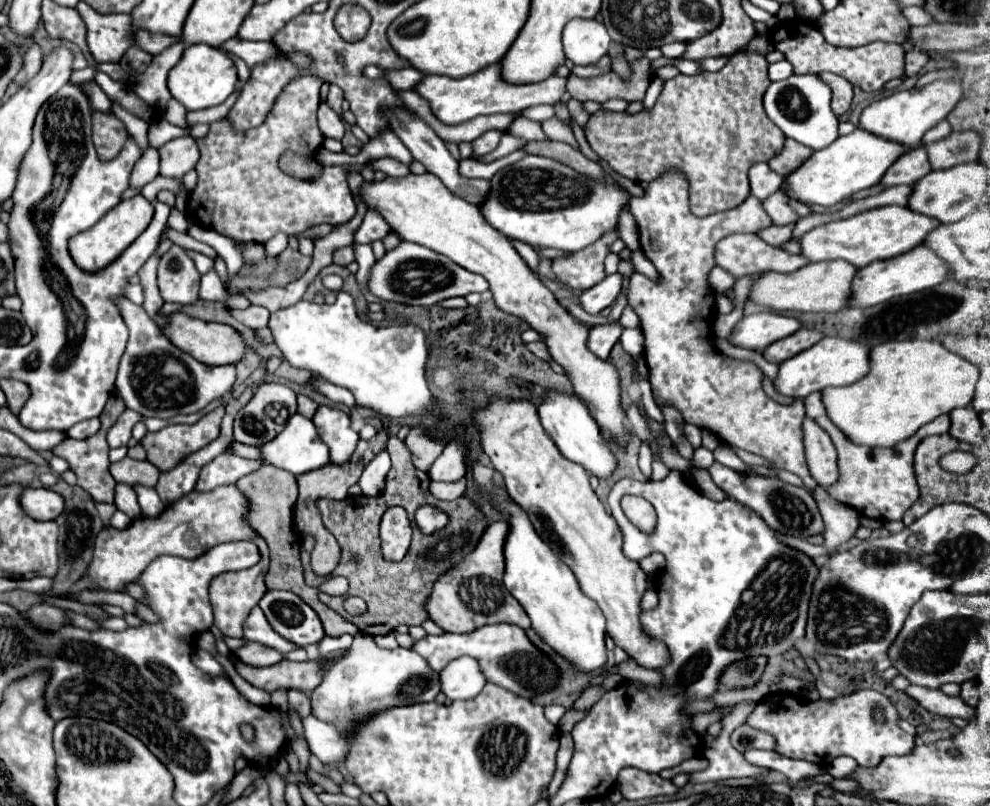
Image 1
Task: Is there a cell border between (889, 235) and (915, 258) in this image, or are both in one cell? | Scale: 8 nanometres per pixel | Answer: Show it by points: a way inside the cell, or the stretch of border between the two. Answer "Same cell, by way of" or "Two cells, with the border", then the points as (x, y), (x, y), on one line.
Two cells, with the border (858, 270), (866, 267), (866, 265), (870, 265), (874, 261), (883, 261), (903, 255), (924, 242)

